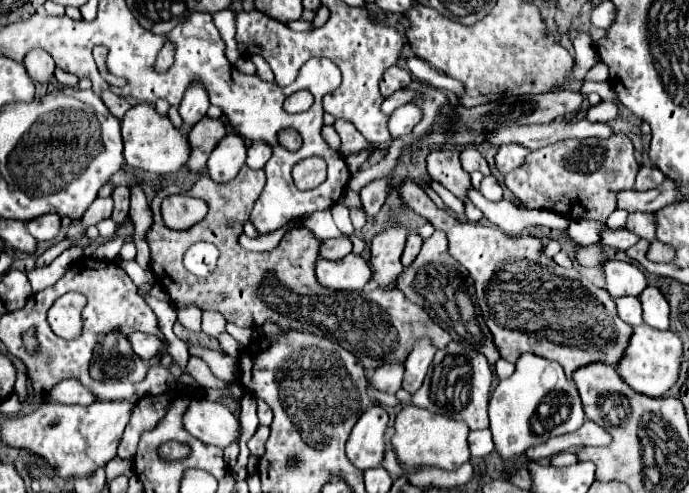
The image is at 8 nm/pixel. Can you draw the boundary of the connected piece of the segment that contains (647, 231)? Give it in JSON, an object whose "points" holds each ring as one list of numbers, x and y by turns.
{"points":[[631,213,629,230,651,241,655,237,655,213]]}

